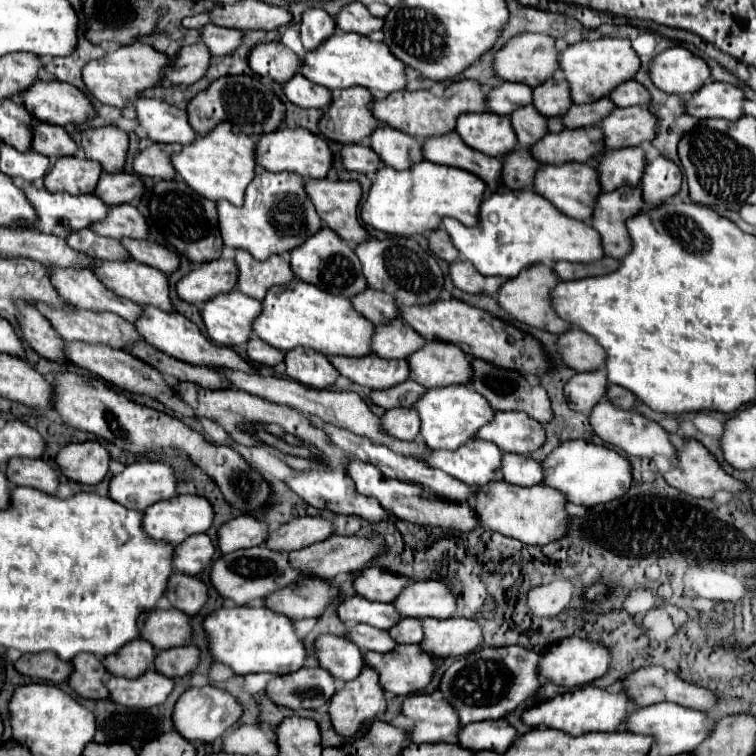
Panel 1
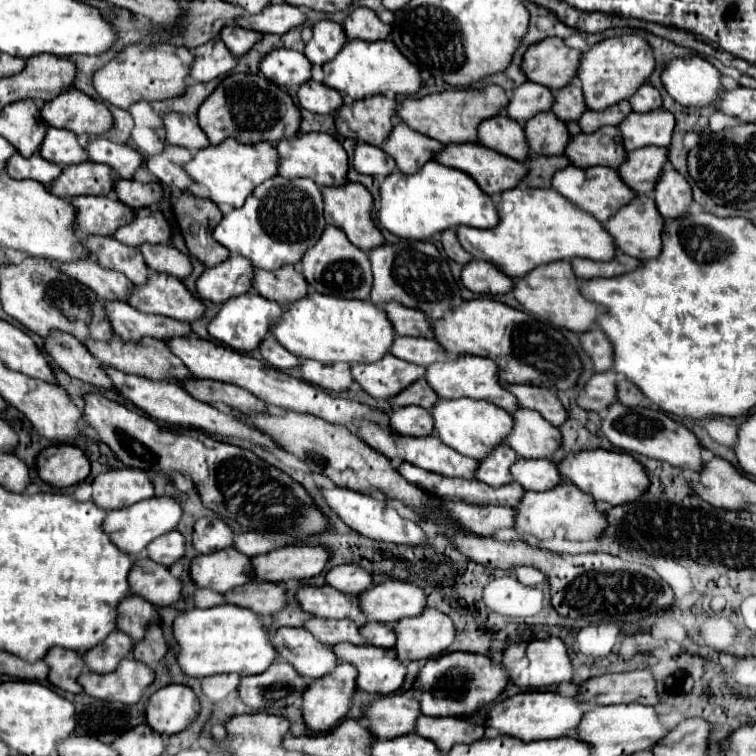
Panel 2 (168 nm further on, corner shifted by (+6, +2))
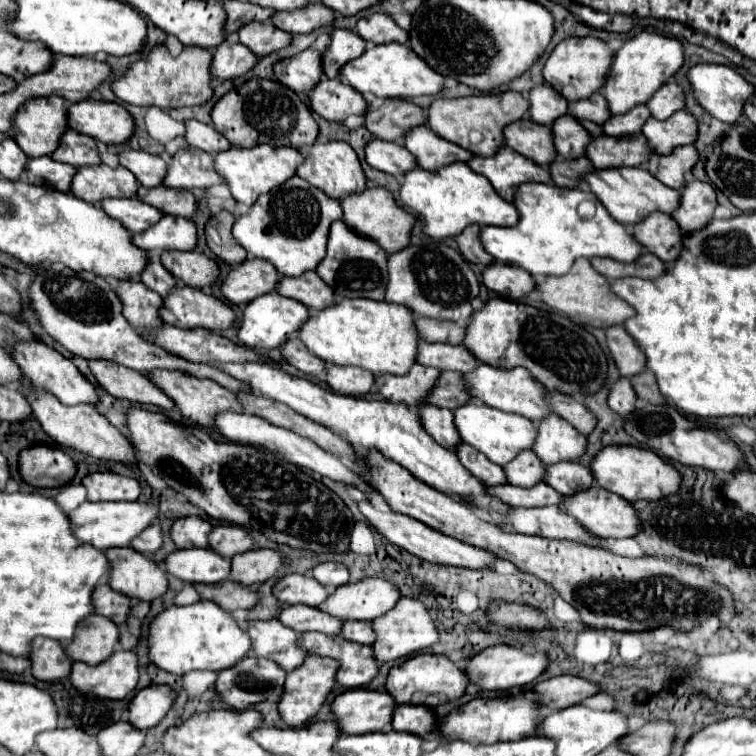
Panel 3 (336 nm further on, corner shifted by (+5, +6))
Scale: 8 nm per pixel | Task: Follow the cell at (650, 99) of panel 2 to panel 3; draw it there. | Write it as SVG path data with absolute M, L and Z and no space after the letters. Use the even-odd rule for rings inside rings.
M667 83L663 85L647 103L651 115L655 119L667 119L671 117L675 111L681 111L685 109L685 93L679 85L675 83Z

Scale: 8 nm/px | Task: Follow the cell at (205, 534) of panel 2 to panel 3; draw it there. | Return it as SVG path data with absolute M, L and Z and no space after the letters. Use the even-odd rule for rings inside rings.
M197 515L181 517L171 527L171 539L179 549L191 549L191 547L207 547L207 535L211 531L211 525Z

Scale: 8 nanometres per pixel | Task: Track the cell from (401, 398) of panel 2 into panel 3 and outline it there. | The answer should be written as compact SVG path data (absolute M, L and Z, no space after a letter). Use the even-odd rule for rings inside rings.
M445 371L441 373L433 393L429 395L429 403L445 409L457 409L463 403L471 403L471 395L463 391L463 375L455 371Z

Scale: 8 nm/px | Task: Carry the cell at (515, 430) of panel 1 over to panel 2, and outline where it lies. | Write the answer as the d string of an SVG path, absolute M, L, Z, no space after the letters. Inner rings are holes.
M532 409L512 411L514 427L506 435L504 443L512 447L520 457L538 459L550 457L560 445L560 431Z

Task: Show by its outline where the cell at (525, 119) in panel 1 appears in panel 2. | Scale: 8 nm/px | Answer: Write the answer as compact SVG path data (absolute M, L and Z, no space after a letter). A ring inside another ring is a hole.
M542 111L528 119L524 123L524 131L530 151L538 155L562 155L570 139L566 125L550 111Z

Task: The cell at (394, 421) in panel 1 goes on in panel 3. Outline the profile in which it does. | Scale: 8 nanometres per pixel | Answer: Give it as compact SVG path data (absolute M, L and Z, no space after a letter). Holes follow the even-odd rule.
M425 405L425 407L419 407L419 413L423 419L423 427L439 445L447 449L455 449L455 443L461 443L459 431L455 431L453 413L449 409Z

